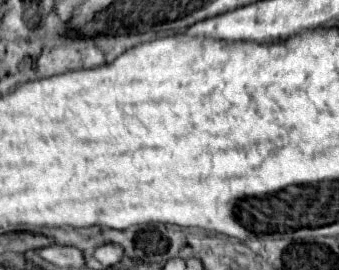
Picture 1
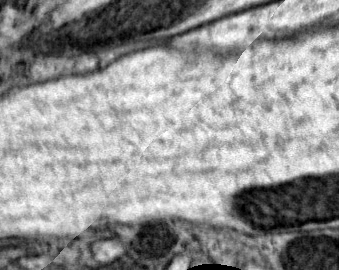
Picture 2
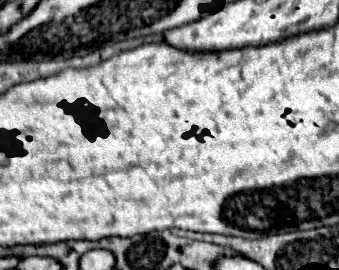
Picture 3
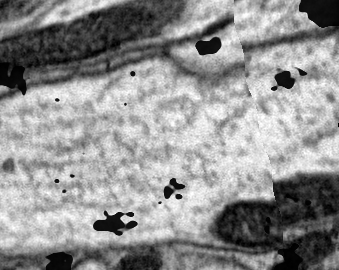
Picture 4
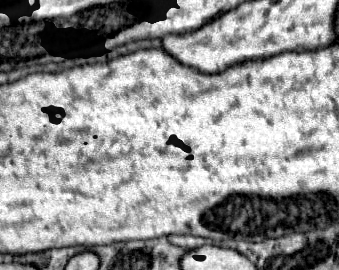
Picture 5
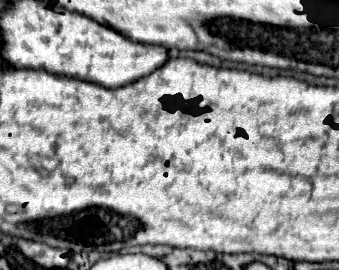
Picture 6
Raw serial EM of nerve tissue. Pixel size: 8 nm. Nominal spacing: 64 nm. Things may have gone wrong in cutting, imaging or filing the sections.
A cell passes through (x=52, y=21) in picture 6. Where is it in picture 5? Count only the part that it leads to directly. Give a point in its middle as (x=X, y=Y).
(x=301, y=18)

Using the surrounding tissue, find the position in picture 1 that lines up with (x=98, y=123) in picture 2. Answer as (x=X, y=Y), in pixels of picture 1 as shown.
(x=105, y=116)

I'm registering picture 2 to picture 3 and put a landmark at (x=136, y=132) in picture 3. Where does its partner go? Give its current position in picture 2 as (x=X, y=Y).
(x=132, y=138)

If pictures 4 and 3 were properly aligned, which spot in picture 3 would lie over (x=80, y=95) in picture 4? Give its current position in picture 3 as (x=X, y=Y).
(x=73, y=90)

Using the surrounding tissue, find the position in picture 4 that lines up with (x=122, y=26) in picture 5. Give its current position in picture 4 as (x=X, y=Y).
(x=124, y=35)

